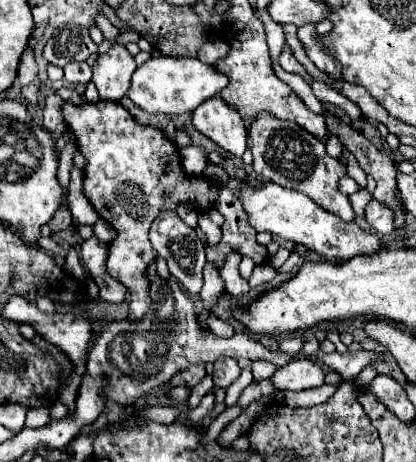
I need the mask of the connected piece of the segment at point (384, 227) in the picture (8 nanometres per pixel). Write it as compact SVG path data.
M370 200L366 206L366 222L378 232L378 234L392 234L394 230L394 220L390 220L390 212L382 208L376 200Z

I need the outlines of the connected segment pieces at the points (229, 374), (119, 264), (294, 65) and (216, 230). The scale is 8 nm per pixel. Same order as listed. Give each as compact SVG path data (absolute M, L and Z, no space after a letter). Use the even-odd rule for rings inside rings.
M226 358L226 360L216 360L214 364L214 388L228 388L238 376L240 376L240 366L234 358Z
M84 102L86 106L62 104L62 116L68 130L76 138L78 152L84 154L84 196L94 206L100 218L104 218L114 230L116 238L108 244L108 274L124 284L130 292L130 320L138 320L150 310L150 276L148 266L156 258L148 230L162 210L176 210L178 204L190 206L196 212L208 212L214 208L220 182L210 176L190 176L182 170L180 152L162 130L154 126L138 124L118 102ZM170 192L170 198L164 194Z
M284 48L284 52L280 54L280 66L282 66L286 72L300 74L302 78L306 78L306 70L302 68L302 64L298 64L298 60L294 60L294 56L290 56L290 50L288 50L288 48Z
M208 214L198 218L198 226L200 226L200 230L208 236L208 244L218 244L218 240L222 238L222 230L220 230L220 226L216 226L216 224L210 220Z

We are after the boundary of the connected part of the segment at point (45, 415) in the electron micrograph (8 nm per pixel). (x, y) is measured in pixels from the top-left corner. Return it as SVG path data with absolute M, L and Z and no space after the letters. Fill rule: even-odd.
M32 408L30 416L26 418L24 428L40 428L40 426L46 426L48 422L50 422L50 410L46 410L46 408Z

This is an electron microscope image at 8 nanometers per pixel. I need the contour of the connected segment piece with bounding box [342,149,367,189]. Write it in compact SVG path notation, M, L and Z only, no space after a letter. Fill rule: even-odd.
M342 150L342 156L347 160L347 175L353 178L360 189L366 188L367 178L365 172L360 168L356 158L348 151Z

